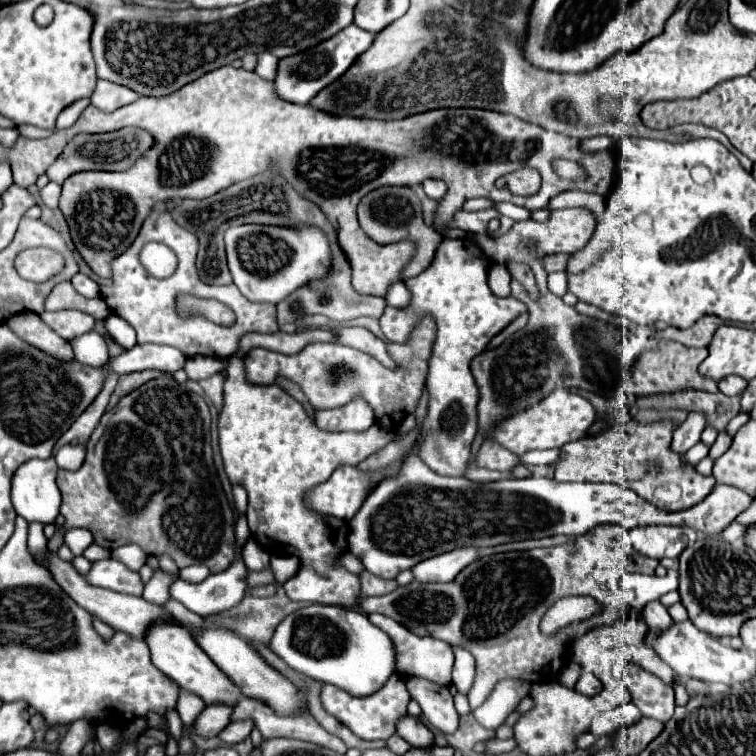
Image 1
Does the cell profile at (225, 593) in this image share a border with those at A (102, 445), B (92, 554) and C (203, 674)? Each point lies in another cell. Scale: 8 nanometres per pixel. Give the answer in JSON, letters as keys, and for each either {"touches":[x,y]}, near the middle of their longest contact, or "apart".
{"A":{"touches":[229,565]},"B":"apart","C":"apart"}

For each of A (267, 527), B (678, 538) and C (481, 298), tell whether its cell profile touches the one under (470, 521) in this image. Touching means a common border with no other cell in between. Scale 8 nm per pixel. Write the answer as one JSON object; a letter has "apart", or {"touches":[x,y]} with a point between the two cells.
{"A":{"touches":[349,535]},"B":{"touches":[665,524]},"C":{"touches":[432,469]}}

